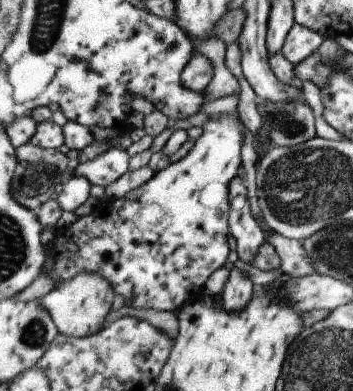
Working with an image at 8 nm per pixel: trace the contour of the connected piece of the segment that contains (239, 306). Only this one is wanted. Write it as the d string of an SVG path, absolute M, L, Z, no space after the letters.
M234 268L219 302L226 309L226 313L240 313L250 305L250 301L256 294L256 288L250 280L250 276L248 277L246 273Z

